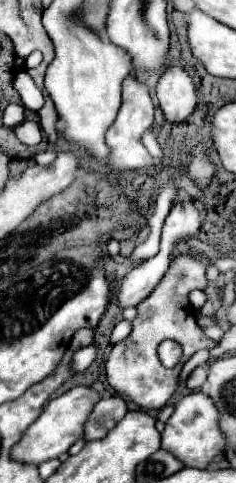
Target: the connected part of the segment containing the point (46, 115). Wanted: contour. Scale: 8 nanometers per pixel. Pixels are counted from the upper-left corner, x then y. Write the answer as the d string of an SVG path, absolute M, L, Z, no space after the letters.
M44 92L44 98L46 98L44 108L38 112L38 114L40 114L40 124L42 124L44 132L48 134L50 144L54 144L54 142L56 142L56 120L58 120L58 116L56 116L54 104L52 104L52 100L48 98L48 94L46 94L46 92Z

